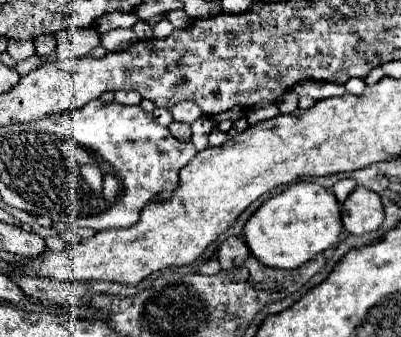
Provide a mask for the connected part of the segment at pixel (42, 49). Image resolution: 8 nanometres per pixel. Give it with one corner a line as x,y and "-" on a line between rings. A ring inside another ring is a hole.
41,36
41,38
35,38
33,44
35,44
37,54
41,54
41,56
49,56
49,54
55,52
55,38
53,38
53,36

